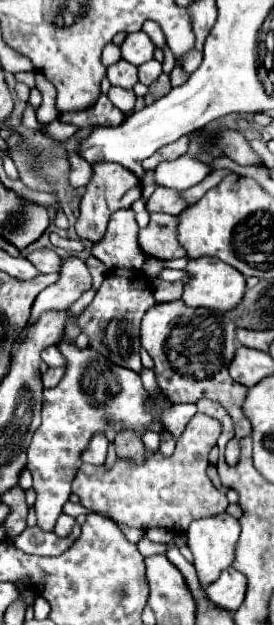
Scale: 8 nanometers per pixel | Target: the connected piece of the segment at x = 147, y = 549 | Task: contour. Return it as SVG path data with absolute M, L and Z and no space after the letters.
M144 538L140 544L138 544L138 550L142 556L154 556L154 554L166 554L166 548L168 544L154 544L150 542L148 538Z

